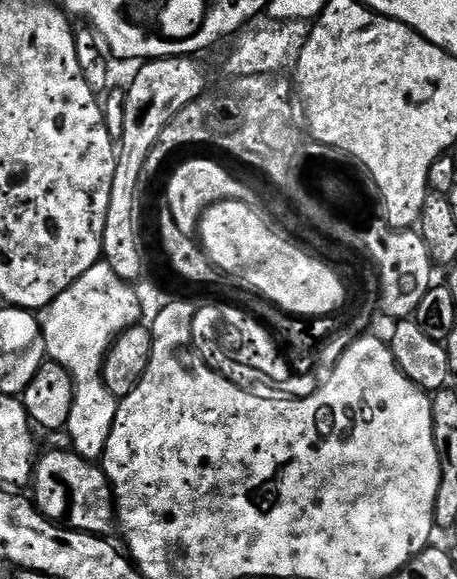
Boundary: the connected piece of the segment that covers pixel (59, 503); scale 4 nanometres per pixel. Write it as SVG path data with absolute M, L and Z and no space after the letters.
M57 449L54 453L42 452L36 458L31 490L32 500L42 515L49 521L56 521L66 529L77 529L81 533L109 535L115 529L115 506L113 489L105 470L100 464L88 461L77 453L64 453Z

